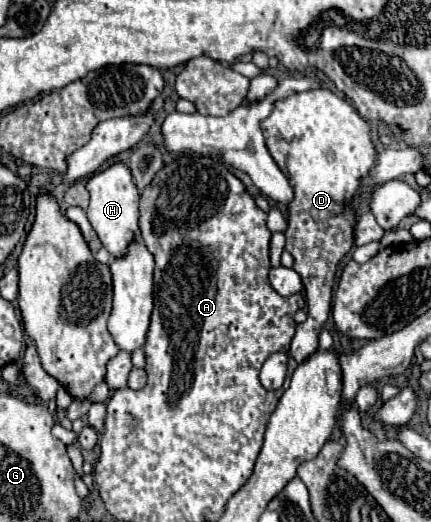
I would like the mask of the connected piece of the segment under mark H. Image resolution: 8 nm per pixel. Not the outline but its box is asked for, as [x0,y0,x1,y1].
[87,162,139,256]

